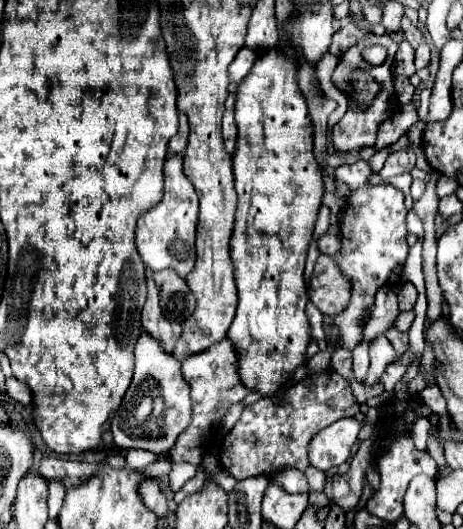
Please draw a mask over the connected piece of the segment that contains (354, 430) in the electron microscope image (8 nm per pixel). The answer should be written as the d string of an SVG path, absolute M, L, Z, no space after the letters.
M370 407L365 413L365 423L352 417L345 417L325 427L315 435L309 447L309 461L315 469L329 471L345 463L364 425L378 421L378 411Z

